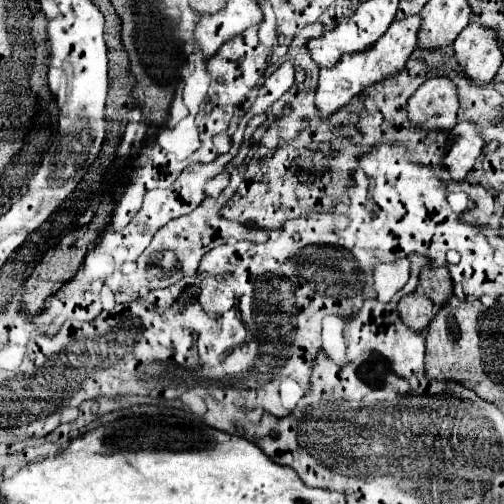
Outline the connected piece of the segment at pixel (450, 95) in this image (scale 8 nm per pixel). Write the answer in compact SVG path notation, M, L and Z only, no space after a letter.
M447 76L429 78L409 98L409 120L425 130L451 130L457 124L457 86Z

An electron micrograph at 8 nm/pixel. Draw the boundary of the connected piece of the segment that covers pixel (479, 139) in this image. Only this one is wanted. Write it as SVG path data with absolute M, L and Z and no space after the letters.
M459 122L451 130L449 150L443 158L443 164L451 170L453 180L463 180L467 172L473 170L473 164L481 156L485 140L475 122Z

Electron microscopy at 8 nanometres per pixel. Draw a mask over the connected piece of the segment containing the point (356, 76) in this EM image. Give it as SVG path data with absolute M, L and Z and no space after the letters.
M407 16L405 20L395 20L389 30L369 48L363 52L353 52L353 54L343 54L335 66L331 68L321 68L319 72L319 86L317 86L317 108L323 118L329 118L333 112L343 108L355 94L359 94L365 86L381 82L385 76L397 74L411 52L417 46L417 32L421 26L421 16Z

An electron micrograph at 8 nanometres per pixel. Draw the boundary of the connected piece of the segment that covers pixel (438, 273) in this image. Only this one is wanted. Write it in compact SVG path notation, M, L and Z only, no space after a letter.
M423 268L419 274L419 290L425 292L435 306L441 306L441 302L453 294L453 280L449 278L447 268Z

